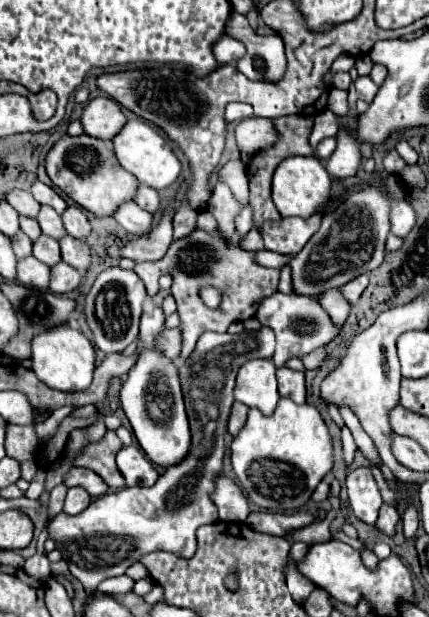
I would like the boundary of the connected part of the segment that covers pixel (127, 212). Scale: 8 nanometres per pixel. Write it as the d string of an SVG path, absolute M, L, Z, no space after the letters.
M134 201L120 205L114 219L132 235L148 235L154 227L154 215L138 207Z

